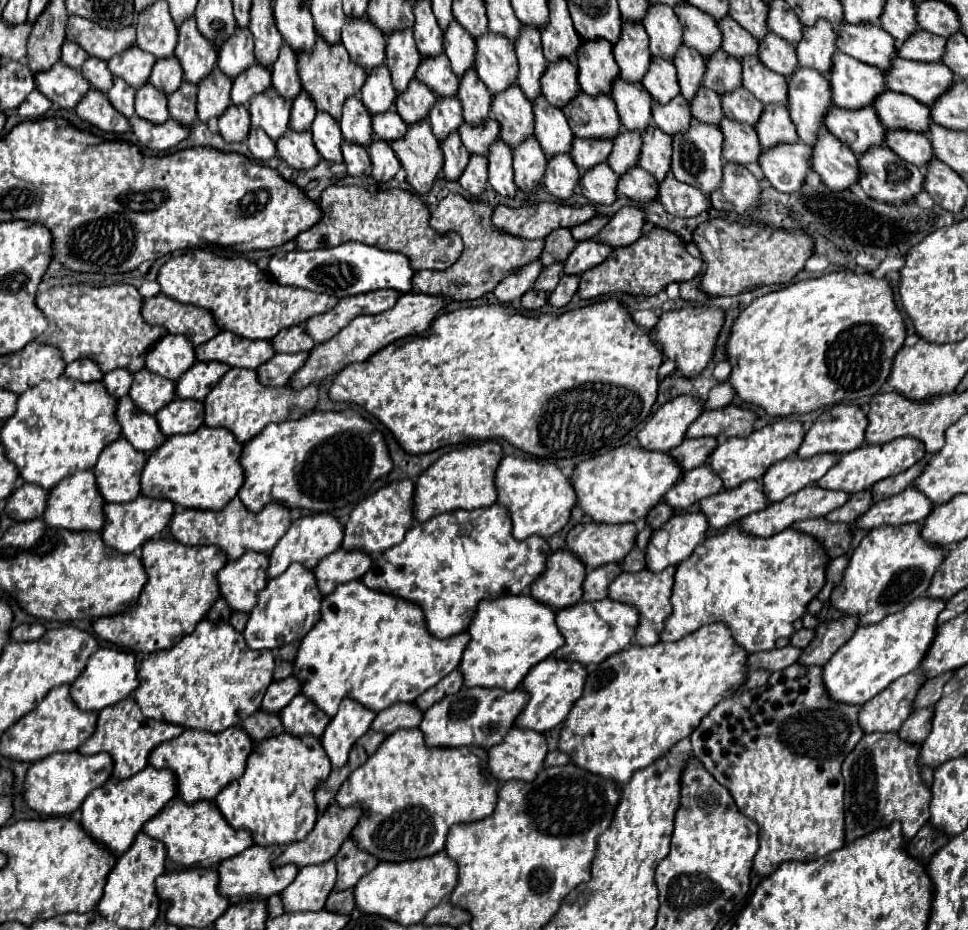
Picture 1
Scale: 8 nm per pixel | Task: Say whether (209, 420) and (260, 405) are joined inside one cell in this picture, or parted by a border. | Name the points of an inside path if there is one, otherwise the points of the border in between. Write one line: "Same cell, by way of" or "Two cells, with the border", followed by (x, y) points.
Same cell, by way of (226, 401), (247, 402), (257, 407)

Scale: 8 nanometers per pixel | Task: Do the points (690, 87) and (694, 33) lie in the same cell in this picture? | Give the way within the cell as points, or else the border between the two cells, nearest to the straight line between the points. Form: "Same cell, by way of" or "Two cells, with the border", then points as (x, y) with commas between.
Two cells, with the border (683, 45), (686, 45), (693, 51), (698, 52), (698, 54), (700, 56), (703, 56), (706, 60)

